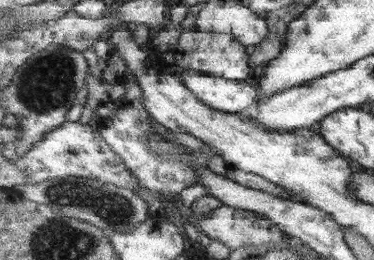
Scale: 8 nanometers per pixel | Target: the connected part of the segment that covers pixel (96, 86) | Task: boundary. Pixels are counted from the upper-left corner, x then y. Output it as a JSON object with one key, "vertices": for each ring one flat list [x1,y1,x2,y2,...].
{"vertices":[[90,74,86,77,86,84,88,93,84,111,82,111,82,117,80,117,80,121,78,121,78,123,84,123,84,125,89,122,91,114,102,104,120,101,126,97,126,89,122,83,116,82,109,86,104,80]]}

